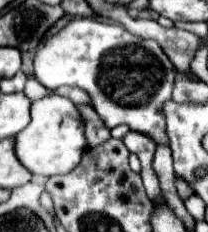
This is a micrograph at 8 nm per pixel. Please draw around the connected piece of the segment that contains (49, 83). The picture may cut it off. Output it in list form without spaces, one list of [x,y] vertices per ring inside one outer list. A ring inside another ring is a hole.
[[[95,17],[71,19],[59,33],[51,35],[35,53],[35,79],[47,89],[57,89],[61,85],[79,87],[89,93],[93,109],[99,113],[103,123],[113,129],[117,125],[129,125],[133,131],[143,131],[151,135],[157,143],[167,143],[163,101],[171,99],[175,67],[161,51],[161,47],[151,39],[141,39],[131,35],[119,23],[103,23]]]

